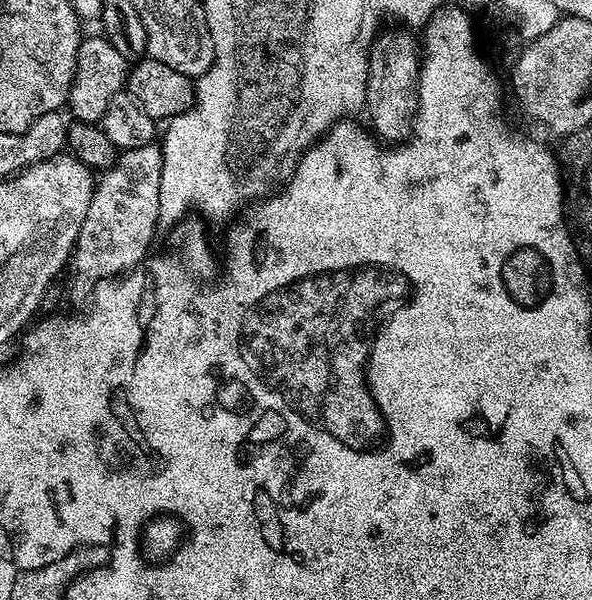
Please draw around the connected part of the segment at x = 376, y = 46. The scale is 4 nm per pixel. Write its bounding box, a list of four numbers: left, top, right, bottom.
[365,31,420,145]

